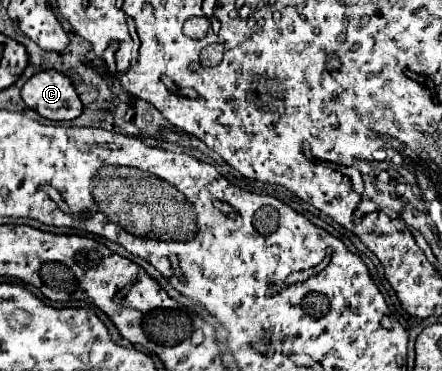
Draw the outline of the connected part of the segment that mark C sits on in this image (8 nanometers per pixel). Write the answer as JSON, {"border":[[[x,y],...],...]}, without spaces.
{"border":[[[54,69],[32,75],[22,87],[22,99],[50,121],[72,121],[82,113],[82,103],[70,77]]]}

